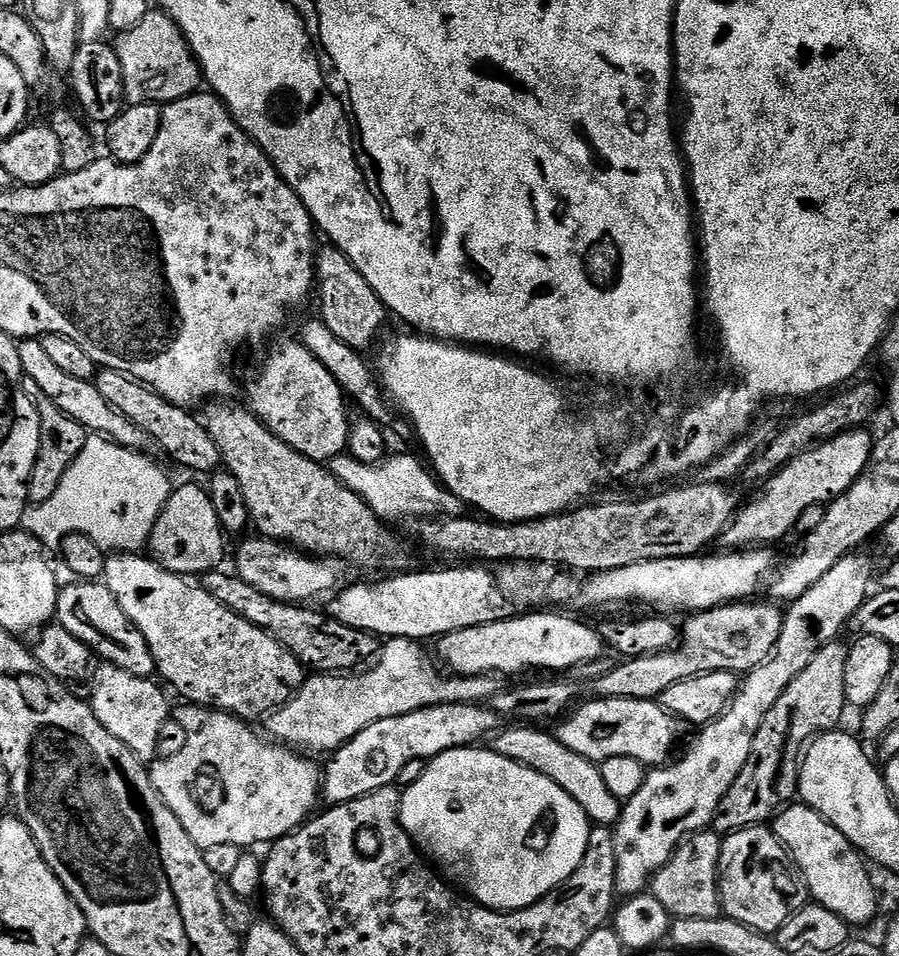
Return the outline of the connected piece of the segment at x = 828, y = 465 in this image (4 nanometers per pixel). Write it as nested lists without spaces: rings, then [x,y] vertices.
[[[853,430],[823,440],[816,447],[798,454],[766,481],[764,493],[757,500],[749,504],[747,501],[737,511],[732,523],[724,530],[723,543],[728,543],[725,545],[732,550],[775,545],[775,540],[795,529],[798,518],[808,506],[827,505],[869,471],[873,443],[874,436],[868,430]]]

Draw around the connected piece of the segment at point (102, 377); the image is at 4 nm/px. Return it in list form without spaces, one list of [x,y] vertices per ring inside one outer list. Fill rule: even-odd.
[[[100,368],[94,383],[98,386],[98,394],[102,394],[102,398],[114,406],[114,410],[126,414],[134,426],[142,426],[142,430],[150,434],[153,445],[157,449],[160,447],[174,463],[192,472],[205,474],[211,474],[221,467],[220,451],[216,448],[214,438],[210,438],[203,419],[199,415],[191,416],[187,407],[172,404],[166,397],[153,392],[148,385],[113,368]]]

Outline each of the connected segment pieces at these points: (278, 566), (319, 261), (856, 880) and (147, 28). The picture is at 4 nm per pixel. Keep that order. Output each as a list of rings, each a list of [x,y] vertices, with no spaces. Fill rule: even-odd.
[[[245,539],[245,544],[237,550],[234,572],[250,586],[254,586],[254,590],[270,594],[270,598],[287,604],[307,605],[309,602],[316,602],[319,596],[327,597],[335,593],[345,583],[345,565],[335,558],[317,558],[279,540],[255,539]]]
[[[335,246],[321,247],[316,254],[316,284],[318,285],[318,296],[320,292],[320,312],[319,319],[330,330],[330,334],[335,334],[361,354],[367,353],[367,348],[376,340],[376,335],[380,332],[380,327],[387,320],[390,320],[388,307],[374,294],[374,289],[362,274],[346,258],[346,254],[341,248]]]
[[[793,802],[776,813],[770,827],[772,833],[780,839],[782,846],[792,855],[792,860],[800,868],[800,873],[804,875],[804,882],[808,885],[808,895],[817,905],[840,916],[849,926],[868,924],[875,918],[876,888],[872,885],[872,876],[868,873],[869,865],[865,857],[860,855],[860,851],[835,826],[826,822],[822,814],[818,814],[803,802]]]
[[[149,10],[133,29],[119,33],[116,38],[114,47],[118,62],[122,62],[124,99],[128,104],[163,106],[201,91],[200,63],[180,27],[166,13]]]

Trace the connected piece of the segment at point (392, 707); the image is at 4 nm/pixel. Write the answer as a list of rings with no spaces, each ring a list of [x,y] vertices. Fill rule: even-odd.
[[[385,639],[374,663],[363,670],[348,670],[343,674],[309,675],[302,687],[296,691],[296,695],[291,696],[281,708],[277,708],[267,717],[269,730],[276,735],[273,737],[285,746],[303,750],[308,754],[316,754],[312,752],[331,754],[346,742],[350,742],[350,738],[362,734],[366,726],[374,726],[374,722],[382,722],[382,718],[398,718],[402,714],[414,714],[414,710],[439,704],[484,704],[501,691],[502,684],[496,681],[499,679],[495,675],[453,674],[441,667],[437,657],[433,653],[432,657],[424,648],[427,647],[419,640]]]

